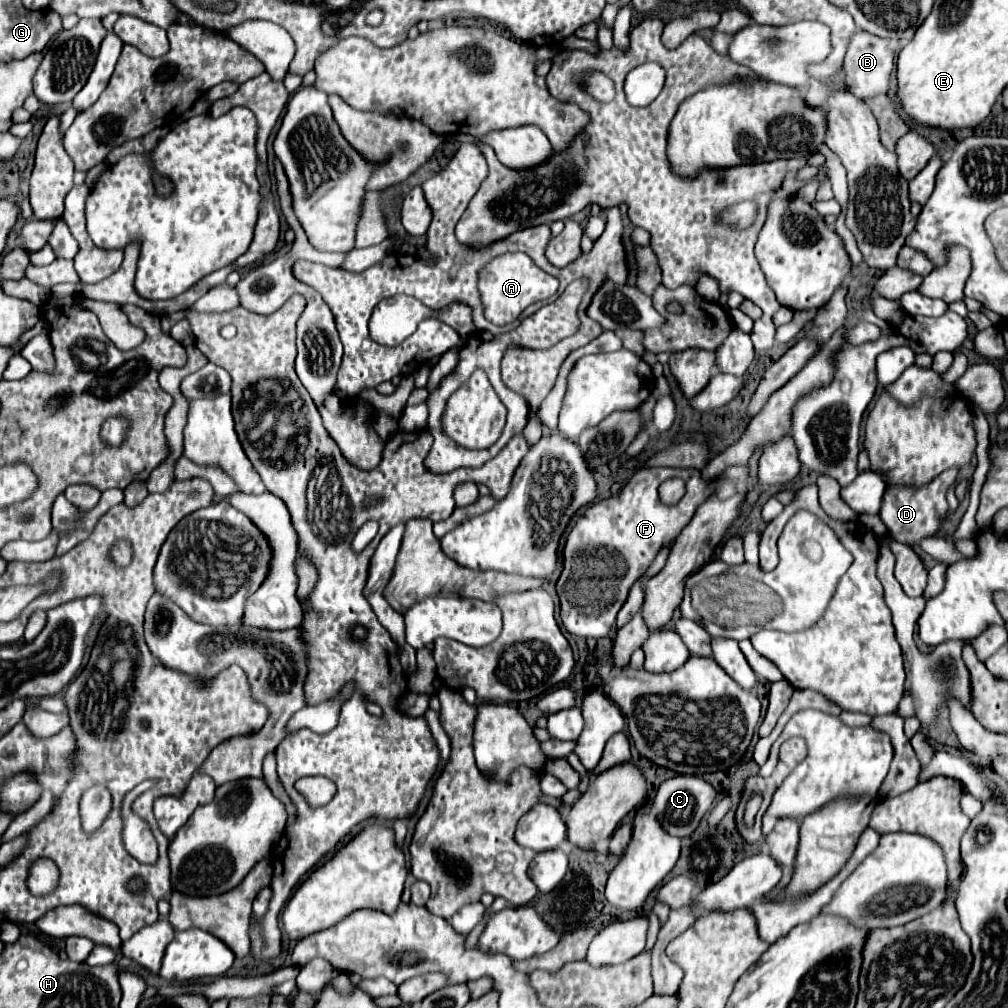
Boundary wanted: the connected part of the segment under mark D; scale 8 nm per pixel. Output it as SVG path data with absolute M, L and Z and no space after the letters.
M958 469L944 471L938 475L932 483L924 487L888 487L880 511L880 519L888 527L888 533L892 535L894 541L906 543L910 547L918 547L918 543L924 537L934 537L938 529L942 527L944 519L948 517L948 503L946 503L946 491L948 487L956 481Z

